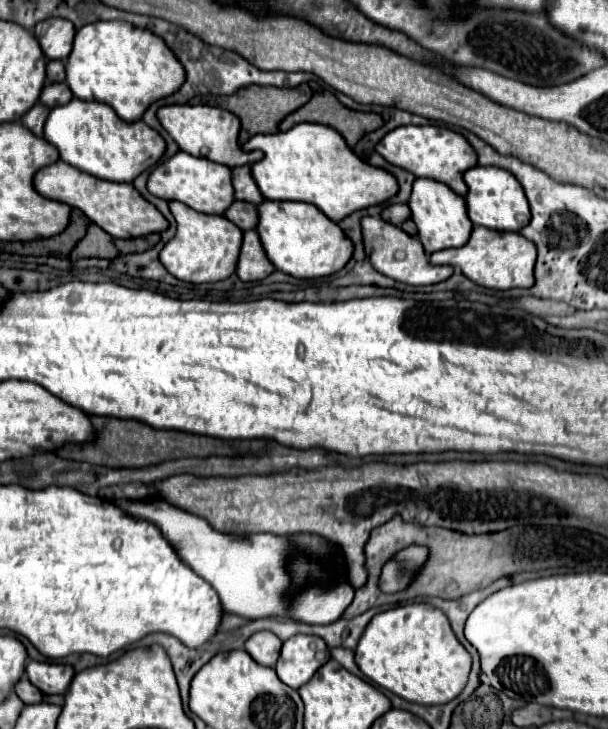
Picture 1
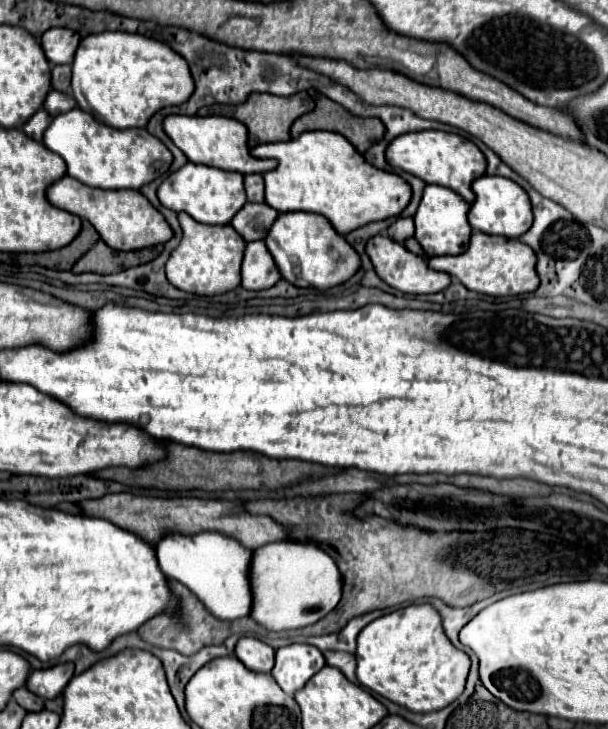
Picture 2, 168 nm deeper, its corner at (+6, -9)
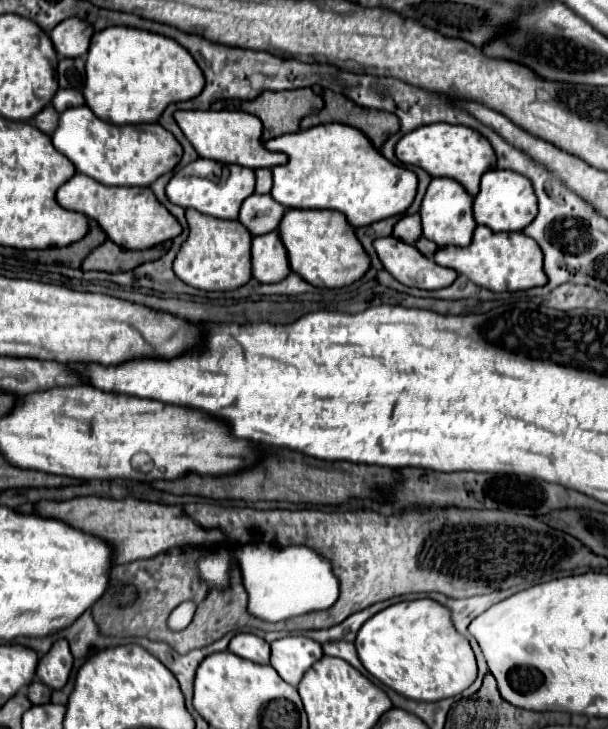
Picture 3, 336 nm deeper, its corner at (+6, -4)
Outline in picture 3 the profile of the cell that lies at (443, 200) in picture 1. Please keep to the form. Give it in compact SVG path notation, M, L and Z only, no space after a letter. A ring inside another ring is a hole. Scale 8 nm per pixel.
M446 177L432 179L432 183L428 185L428 191L424 195L424 201L422 201L420 217L422 217L424 237L434 241L438 247L470 245L472 233L476 229L476 221L472 217L472 195L468 195L466 189L462 189L462 185L458 185L458 181L446 179Z

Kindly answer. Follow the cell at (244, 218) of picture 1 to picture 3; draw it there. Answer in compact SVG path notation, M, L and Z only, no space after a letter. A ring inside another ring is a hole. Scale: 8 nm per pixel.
M250 195L240 209L240 223L252 235L264 235L274 231L284 217L284 207L278 205L270 195Z

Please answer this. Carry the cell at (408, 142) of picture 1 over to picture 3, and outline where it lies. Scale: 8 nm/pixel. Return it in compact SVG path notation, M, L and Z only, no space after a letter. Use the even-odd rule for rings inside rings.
M432 123L406 133L396 143L396 157L406 165L422 167L432 177L456 179L472 197L480 191L480 177L496 165L496 153L486 137L476 129L450 123Z

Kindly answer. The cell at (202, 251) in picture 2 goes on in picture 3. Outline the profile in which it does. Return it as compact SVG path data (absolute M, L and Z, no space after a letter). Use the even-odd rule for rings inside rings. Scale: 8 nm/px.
M194 209L186 211L186 219L190 225L190 235L176 255L174 273L184 283L204 291L232 291L246 285L252 279L250 269L252 233L240 221L218 221Z

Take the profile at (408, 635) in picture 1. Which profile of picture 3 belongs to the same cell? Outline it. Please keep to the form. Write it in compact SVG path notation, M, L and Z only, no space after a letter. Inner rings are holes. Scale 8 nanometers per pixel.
M414 599L414 601L400 601L384 611L370 617L358 637L356 637L356 649L362 665L368 669L368 673L376 679L380 679L384 685L392 687L396 693L414 699L414 701L440 701L446 697L454 697L468 689L478 673L474 651L456 629L454 623L450 623L450 609L444 605L438 605L434 599Z

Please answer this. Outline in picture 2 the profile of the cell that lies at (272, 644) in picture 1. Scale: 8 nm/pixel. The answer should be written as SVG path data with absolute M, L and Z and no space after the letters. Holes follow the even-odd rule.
M240 638L236 644L236 656L254 672L270 672L274 668L274 650L258 638Z

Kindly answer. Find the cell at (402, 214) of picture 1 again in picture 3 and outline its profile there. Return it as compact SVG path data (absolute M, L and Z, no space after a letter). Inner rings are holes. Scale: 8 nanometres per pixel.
M404 215L396 227L394 227L394 237L398 237L404 243L414 245L422 237L422 221L420 215Z

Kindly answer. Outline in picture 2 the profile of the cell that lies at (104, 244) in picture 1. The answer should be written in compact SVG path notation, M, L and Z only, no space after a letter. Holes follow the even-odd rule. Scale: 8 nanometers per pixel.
M98 240L72 268L72 272L82 274L82 272L96 272L96 274L112 274L118 272L118 256L110 246L106 246L102 240Z

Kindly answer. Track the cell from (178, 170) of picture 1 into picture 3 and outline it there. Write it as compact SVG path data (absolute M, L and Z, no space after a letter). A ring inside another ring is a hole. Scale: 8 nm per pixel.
M196 159L190 165L182 167L170 179L170 183L166 185L166 195L174 205L180 205L184 209L190 207L218 219L236 219L244 199L254 193L254 183L256 183L256 177L252 169L246 169L240 165L222 165L218 161Z

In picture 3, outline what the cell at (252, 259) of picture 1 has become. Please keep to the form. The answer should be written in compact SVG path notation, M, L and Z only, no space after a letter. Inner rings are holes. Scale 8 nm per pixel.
M278 231L258 235L252 239L252 275L260 283L282 281L290 273L290 263L286 257L286 247L282 247Z

